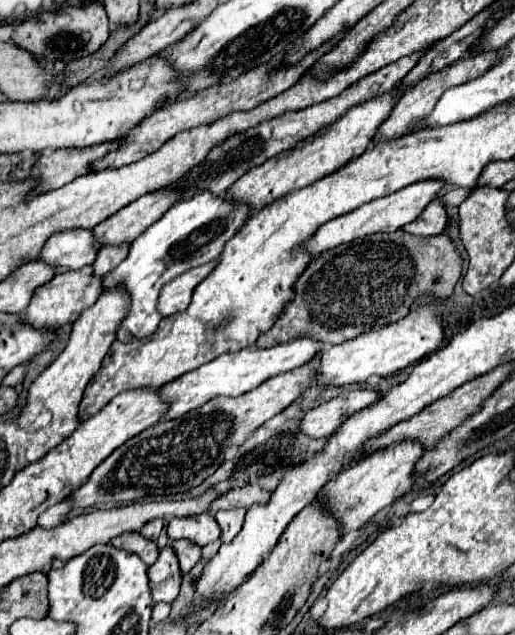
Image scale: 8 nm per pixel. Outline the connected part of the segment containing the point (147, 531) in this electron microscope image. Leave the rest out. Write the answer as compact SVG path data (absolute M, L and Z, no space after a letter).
M153 519L151 523L145 523L143 529L139 529L139 533L141 533L145 539L153 539L153 541L157 541L161 529L163 529L163 519Z

